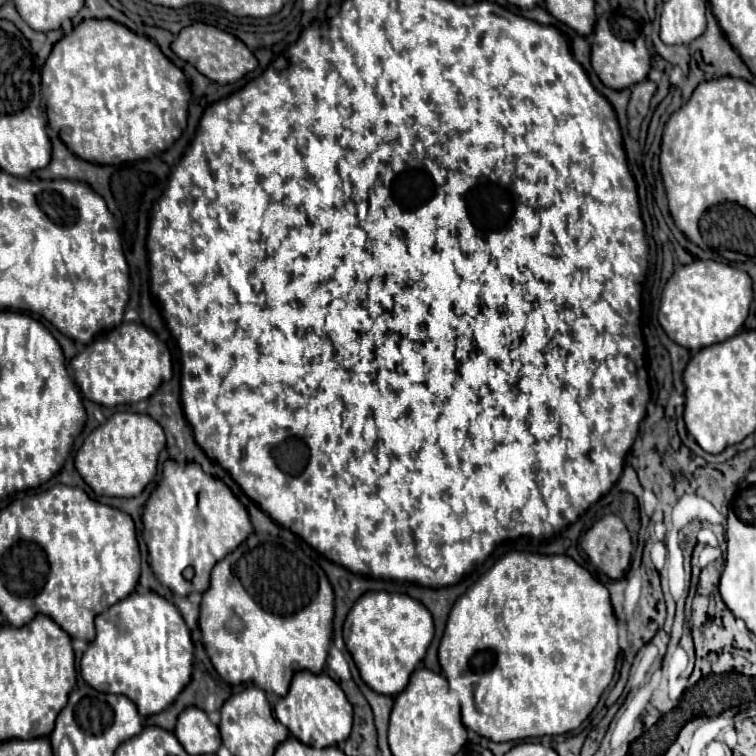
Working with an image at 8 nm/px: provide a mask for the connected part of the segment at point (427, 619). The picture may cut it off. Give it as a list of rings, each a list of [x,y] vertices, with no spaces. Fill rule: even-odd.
[[[367,591],[349,611],[343,625],[343,637],[363,681],[373,691],[395,697],[405,689],[409,675],[425,657],[433,639],[433,617],[423,603],[409,595]]]

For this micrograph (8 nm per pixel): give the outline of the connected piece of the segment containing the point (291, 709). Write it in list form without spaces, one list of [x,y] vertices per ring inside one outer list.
[[[297,671],[291,681],[291,689],[275,705],[275,717],[289,729],[293,737],[311,747],[329,747],[345,741],[351,733],[353,707],[347,701],[341,687],[327,673]]]

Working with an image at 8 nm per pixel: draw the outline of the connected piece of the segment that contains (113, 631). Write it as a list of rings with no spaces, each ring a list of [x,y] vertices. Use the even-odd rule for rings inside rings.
[[[133,591],[123,601],[95,617],[97,637],[81,659],[83,679],[97,691],[129,697],[143,717],[169,707],[191,679],[193,643],[191,633],[173,603],[165,597]]]

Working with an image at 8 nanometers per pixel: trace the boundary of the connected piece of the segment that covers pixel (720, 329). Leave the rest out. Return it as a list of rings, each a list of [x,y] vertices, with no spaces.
[[[695,259],[689,265],[677,267],[673,277],[667,281],[657,317],[671,341],[689,351],[699,351],[701,347],[725,341],[739,333],[747,319],[751,299],[751,277],[745,271],[711,259]]]

